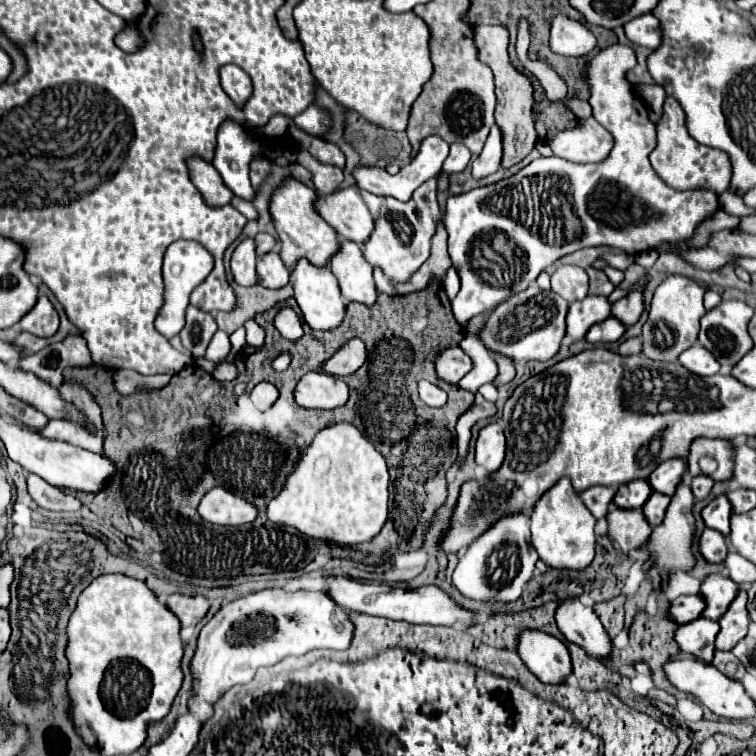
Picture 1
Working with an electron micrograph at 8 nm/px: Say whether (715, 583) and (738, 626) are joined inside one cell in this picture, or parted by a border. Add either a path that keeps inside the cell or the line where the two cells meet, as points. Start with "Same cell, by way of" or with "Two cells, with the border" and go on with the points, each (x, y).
Two cells, with the border (718, 621), (729, 610), (729, 607), (733, 605), (734, 600), (737, 598), (740, 587)

